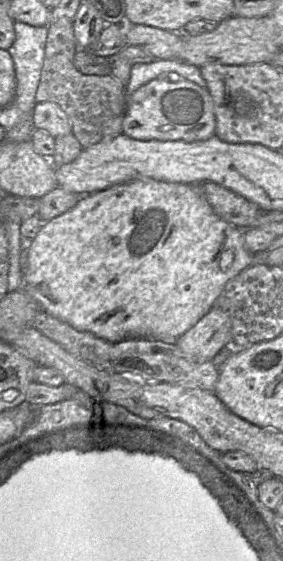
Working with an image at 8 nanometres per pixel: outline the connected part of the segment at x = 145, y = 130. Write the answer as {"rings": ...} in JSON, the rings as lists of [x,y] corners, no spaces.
{"rings":[[[180,76],[161,77],[127,95],[122,134],[142,141],[205,141],[215,135],[214,104],[207,88]]]}

